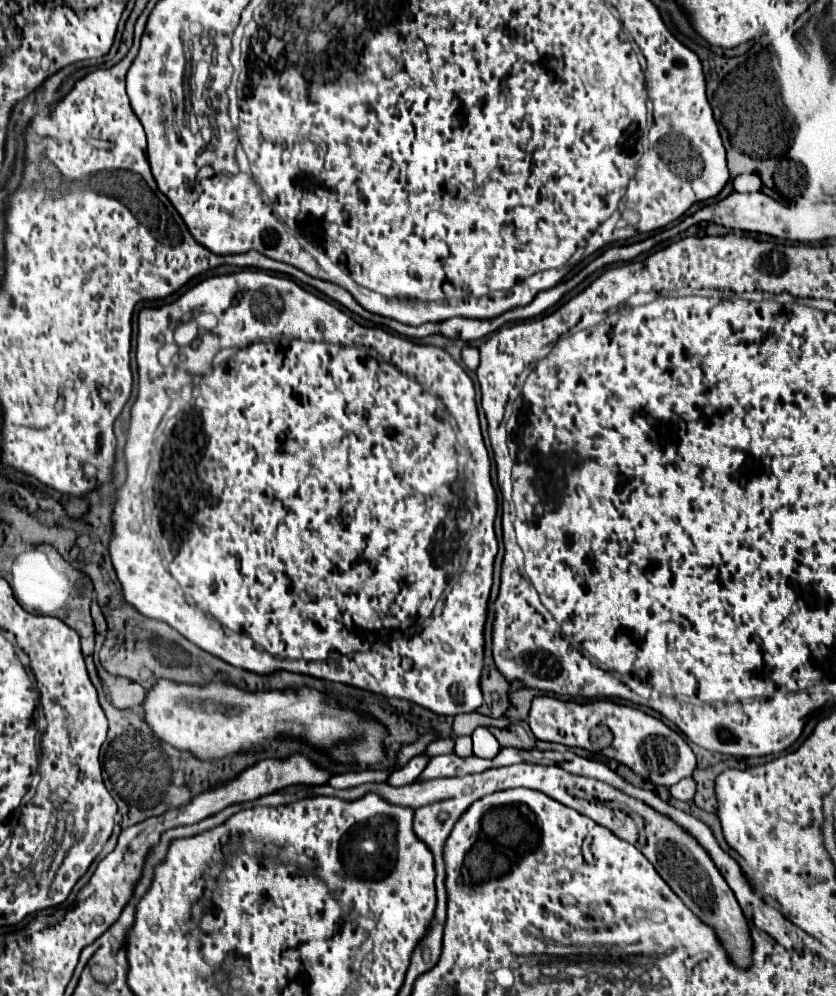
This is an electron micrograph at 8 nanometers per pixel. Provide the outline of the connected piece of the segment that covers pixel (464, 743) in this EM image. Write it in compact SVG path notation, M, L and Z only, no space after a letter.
M455 736L455 754L461 756L461 758L473 754L473 750L471 750L471 736Z

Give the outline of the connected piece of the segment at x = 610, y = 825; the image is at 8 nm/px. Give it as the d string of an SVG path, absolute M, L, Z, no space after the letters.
M513 764L513 766L503 766L503 768L491 768L479 774L467 774L467 776L455 776L455 778L437 778L437 780L415 780L405 786L391 786L387 782L367 782L361 786L337 790L329 784L323 786L309 786L305 790L307 796L337 796L343 800L357 800L365 792L377 792L385 800L393 804L403 804L411 806L413 810L419 808L419 804L431 804L431 800L447 800L463 794L471 794L471 798L479 800L487 794L499 792L499 790L509 790L509 788L529 788L529 790L539 790L547 794L549 798L577 810L579 814L591 818L599 826L611 830L615 836L621 840L633 844L637 850L645 854L645 858L655 866L659 876L671 886L671 890L683 900L683 904L695 912L705 924L711 924L719 932L719 940L725 944L729 956L733 958L735 964L741 968L747 968L751 964L751 938L747 932L745 918L741 914L741 908L727 886L725 878L713 864L711 856L697 844L697 840L687 834L685 828L675 824L671 818L659 814L645 802L587 776L577 776L571 772L565 772L559 766L537 766L537 764Z

